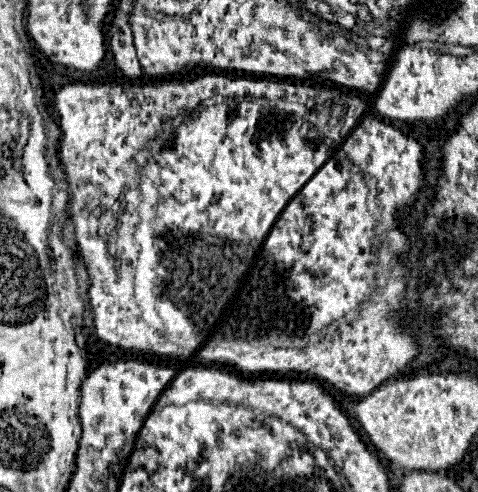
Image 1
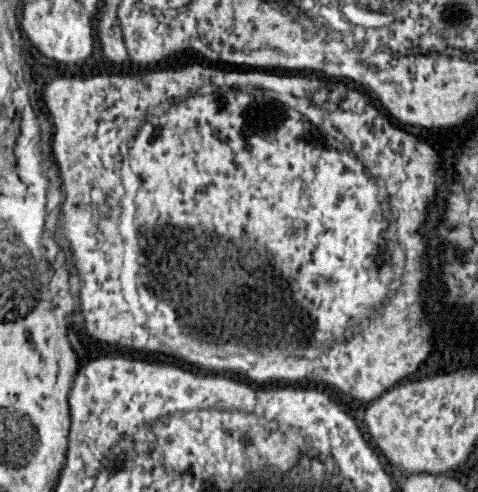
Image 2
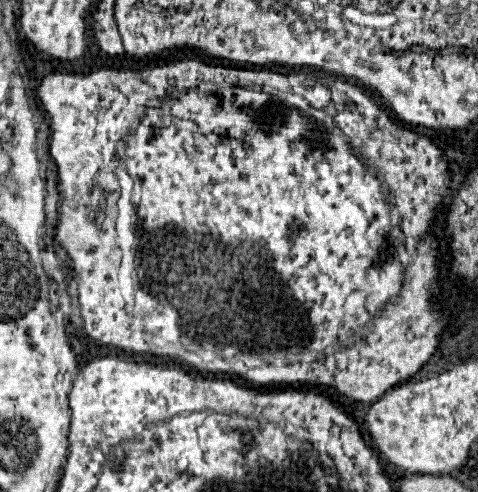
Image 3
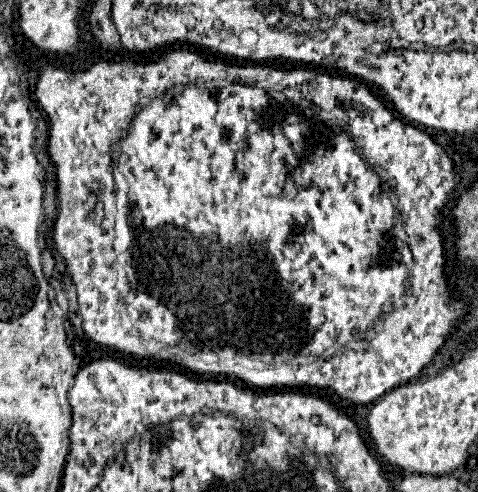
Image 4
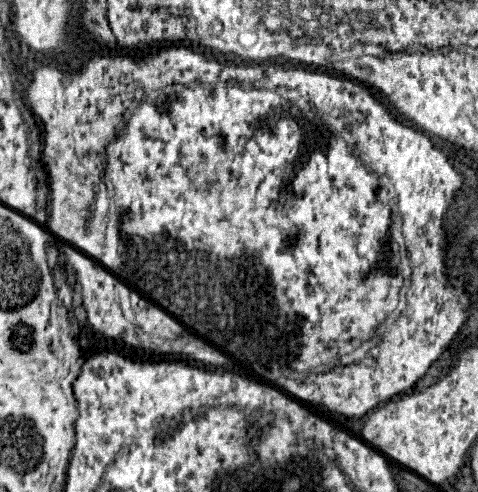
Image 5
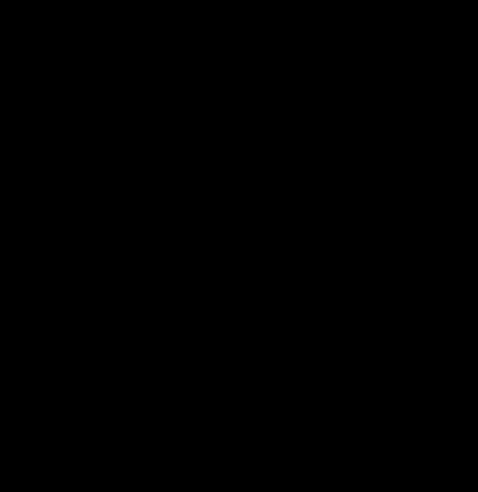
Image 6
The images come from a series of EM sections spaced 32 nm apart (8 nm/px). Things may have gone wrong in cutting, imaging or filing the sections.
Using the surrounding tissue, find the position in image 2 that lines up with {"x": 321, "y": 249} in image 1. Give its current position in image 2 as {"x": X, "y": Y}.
{"x": 327, "y": 252}

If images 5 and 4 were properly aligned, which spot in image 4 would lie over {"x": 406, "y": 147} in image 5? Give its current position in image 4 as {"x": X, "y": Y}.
{"x": 409, "y": 142}

